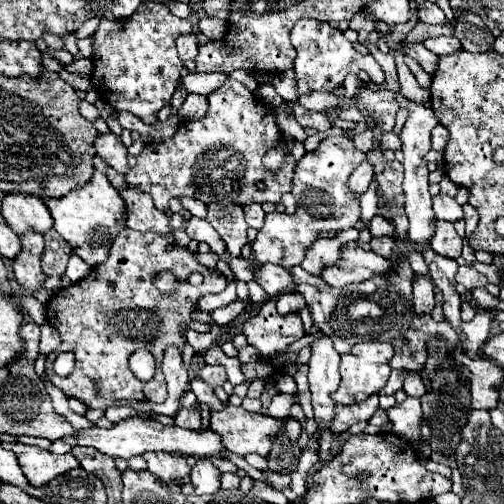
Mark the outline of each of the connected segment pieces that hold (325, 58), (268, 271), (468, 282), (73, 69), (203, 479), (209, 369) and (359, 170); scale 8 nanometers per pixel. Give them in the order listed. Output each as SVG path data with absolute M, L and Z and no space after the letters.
M304 19L298 21L292 29L292 45L296 47L298 55L294 61L294 75L296 75L296 91L298 95L320 91L320 93L334 93L346 79L348 73L358 75L360 71L366 71L370 81L382 83L384 73L376 59L372 55L362 55L358 53L352 43L338 31L332 29L328 23L318 21L318 19Z
M262 265L262 269L258 269L256 281L270 297L278 297L280 293L296 289L292 273L288 269L282 269L280 265Z
M462 265L462 267L458 269L456 281L462 283L468 291L470 291L470 289L476 289L476 287L486 287L486 285L488 285L486 277L484 277L482 273L478 273L478 271L476 271L474 267L470 267L470 265Z
M80 57L80 59L76 59L74 63L66 65L64 69L66 69L68 73L78 73L78 75L90 75L90 73L92 73L92 59L84 59L84 57Z
M198 461L192 467L190 483L194 485L196 495L210 495L220 489L220 471L210 461Z
M206 365L200 369L200 379L208 383L212 389L222 387L226 383L226 369L224 365Z
M366 159L366 161L362 161L356 169L354 169L354 173L350 175L350 181L348 181L348 185L350 185L350 189L354 189L354 193L364 193L366 189L368 189L368 185L370 185L370 181L372 181L372 175L374 175L374 165Z

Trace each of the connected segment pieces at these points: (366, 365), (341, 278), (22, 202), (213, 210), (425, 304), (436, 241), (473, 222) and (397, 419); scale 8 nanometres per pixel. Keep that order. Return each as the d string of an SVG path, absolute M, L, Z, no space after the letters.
M370 341L354 345L350 353L342 355L342 383L334 393L334 401L352 405L378 393L390 377L392 367L388 361L392 355L392 343Z
M342 247L340 259L322 271L322 279L330 287L344 287L368 281L376 275L388 277L390 273L394 273L392 263L374 251L364 251L360 247Z
M4 195L2 215L10 223L16 235L22 235L28 231L44 235L54 227L54 221L46 203L36 195Z
M216 201L208 205L208 215L206 221L218 231L218 235L224 239L224 243L228 245L228 253L238 257L242 247L246 245L246 221L244 221L244 213L240 205L232 205L232 203L224 203L224 201Z
M416 277L414 281L414 313L426 315L434 309L434 291L428 277Z
M436 221L436 233L432 239L432 249L438 255L452 257L452 259L456 259L460 255L462 239L450 221Z
M464 205L464 219L466 219L466 235L470 235L474 229L476 229L476 225L478 225L478 221L480 221L480 215L478 215L478 211L472 207L472 205Z
M408 397L402 403L396 403L388 409L388 419L394 423L394 433L398 433L402 439L410 443L418 443L420 437L420 425L422 425L422 409L420 399Z

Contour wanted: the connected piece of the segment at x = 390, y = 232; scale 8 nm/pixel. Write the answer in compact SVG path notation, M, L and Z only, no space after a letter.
M376 215L370 222L369 231L373 237L392 237L395 233L395 226L393 222Z

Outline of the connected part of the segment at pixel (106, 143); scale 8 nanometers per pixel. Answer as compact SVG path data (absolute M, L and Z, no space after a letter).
M114 133L98 135L94 141L94 149L96 149L96 155L102 157L116 173L122 173L122 175L128 173L128 153L120 137L116 137Z

